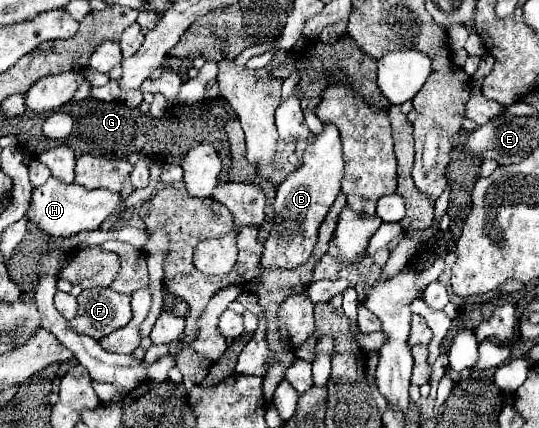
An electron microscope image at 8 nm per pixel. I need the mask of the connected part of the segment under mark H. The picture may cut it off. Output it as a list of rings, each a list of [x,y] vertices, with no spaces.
[[[49,178],[43,186],[33,192],[33,210],[29,220],[35,222],[45,234],[51,236],[73,236],[83,230],[95,230],[101,222],[117,212],[123,204],[123,196],[109,190],[85,190],[79,184],[63,184],[57,178]]]

